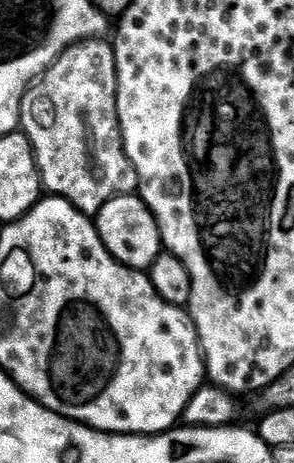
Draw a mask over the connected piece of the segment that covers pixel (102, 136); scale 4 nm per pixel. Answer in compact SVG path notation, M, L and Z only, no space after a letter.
M107 39L79 41L70 45L28 89L19 108L22 132L35 149L42 188L88 215L98 215L109 199L134 194L139 187L137 171L123 150L123 132L117 115L118 86L114 44Z

